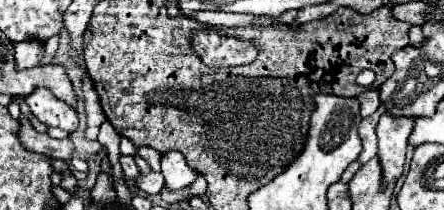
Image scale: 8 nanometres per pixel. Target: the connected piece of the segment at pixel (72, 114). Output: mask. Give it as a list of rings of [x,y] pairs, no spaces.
[[[38,88],[30,96],[26,96],[26,104],[32,114],[46,126],[58,126],[66,132],[74,132],[78,128],[78,114],[72,106],[58,100],[50,90]]]

